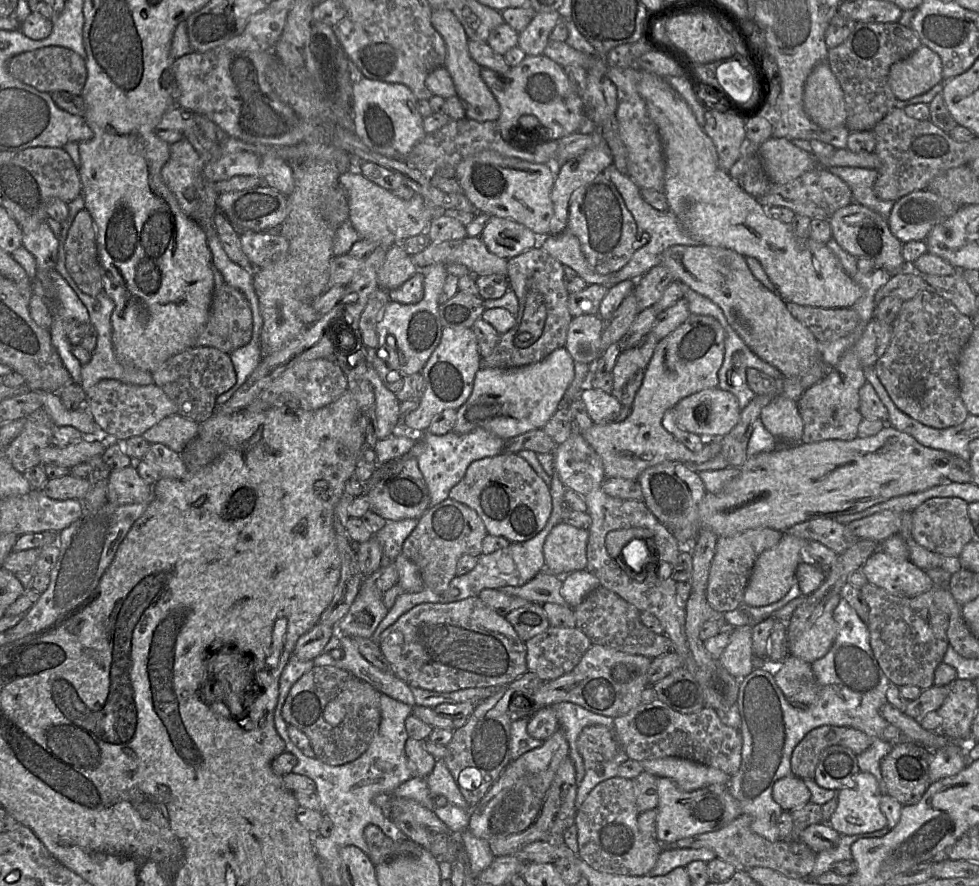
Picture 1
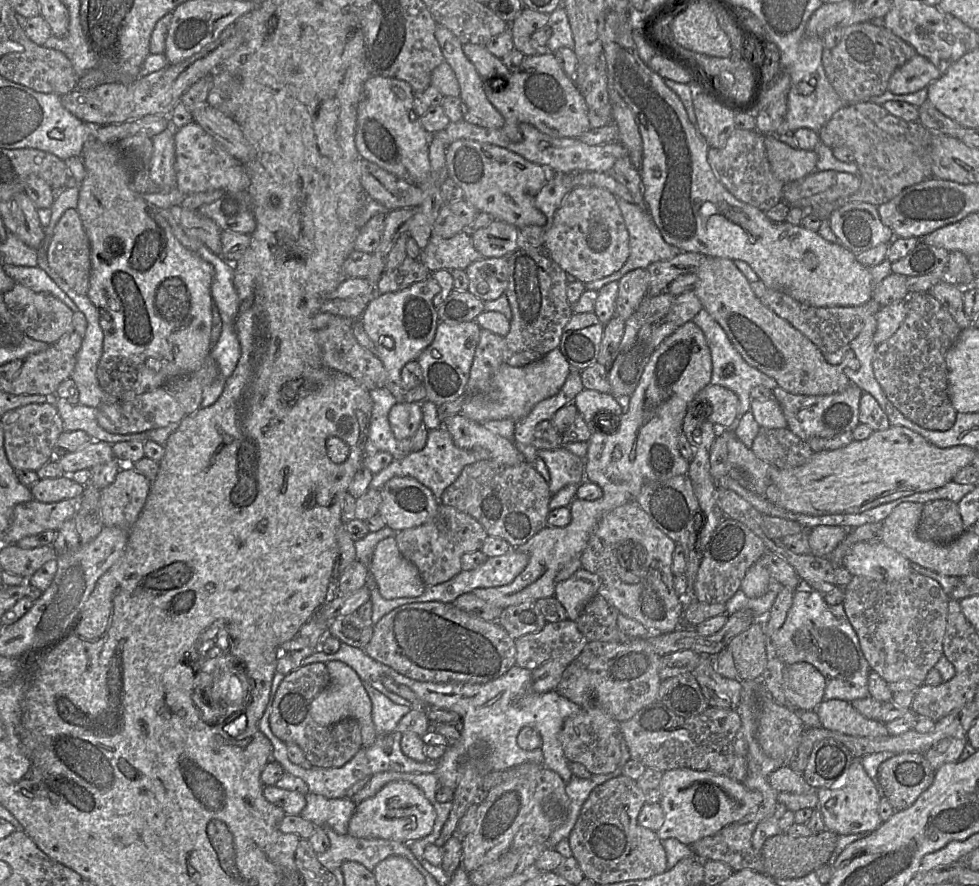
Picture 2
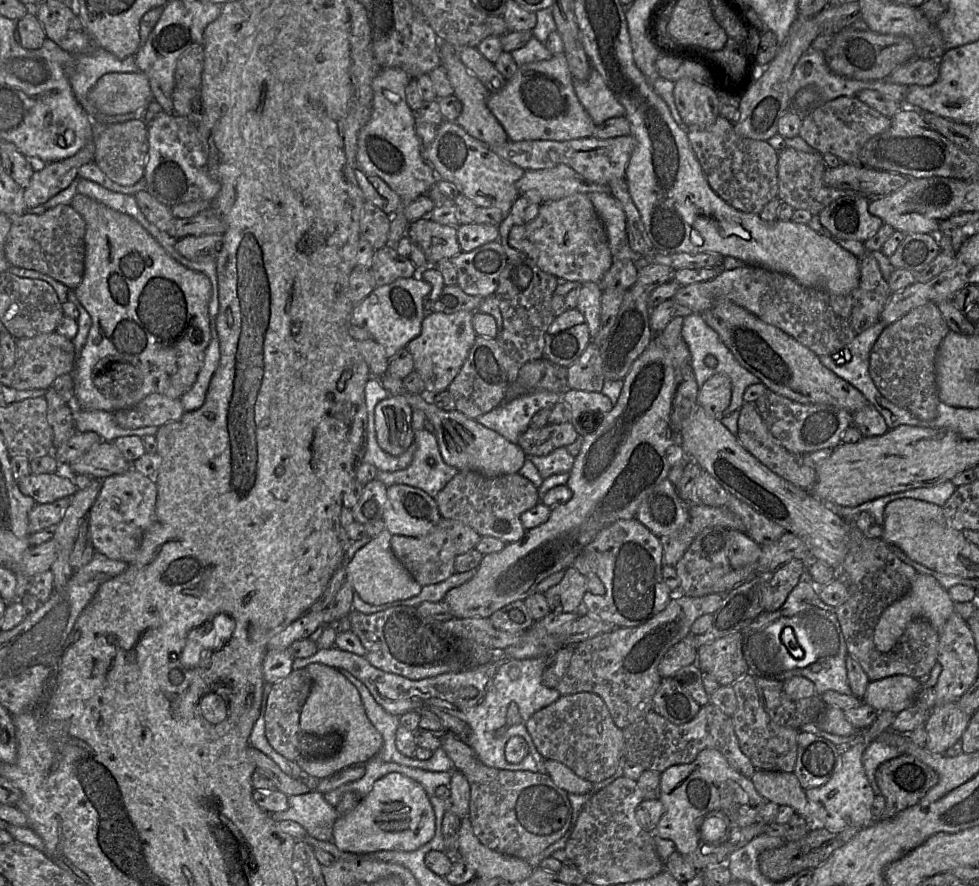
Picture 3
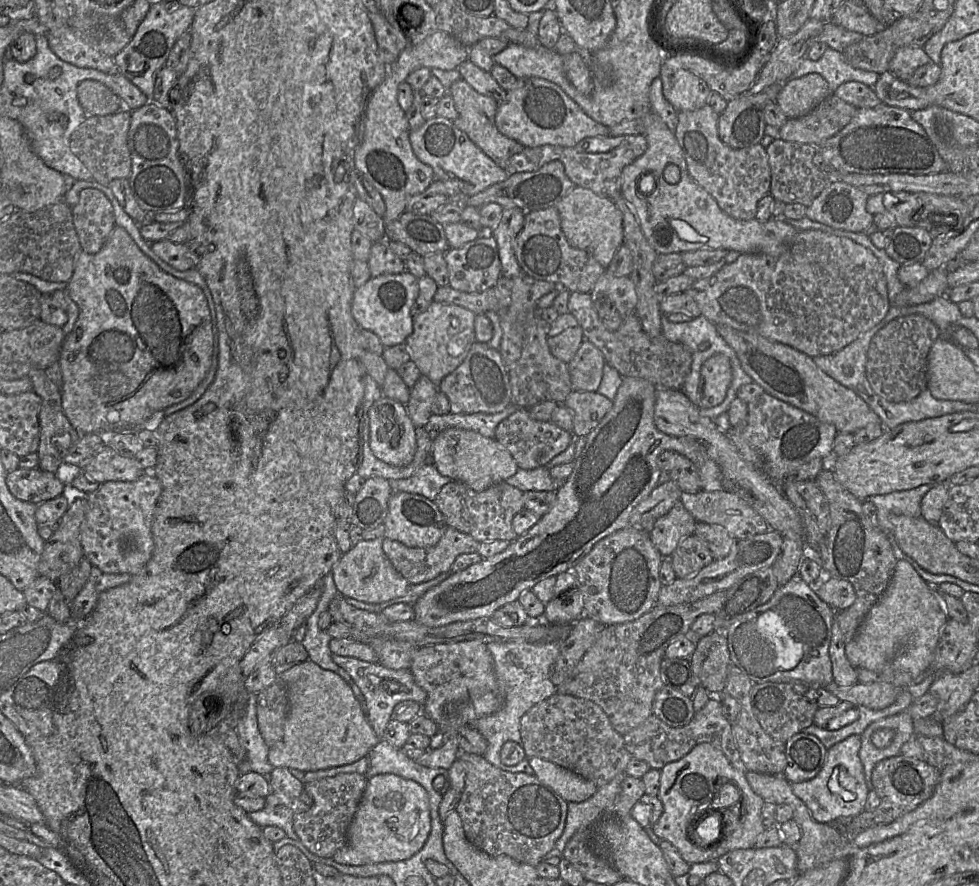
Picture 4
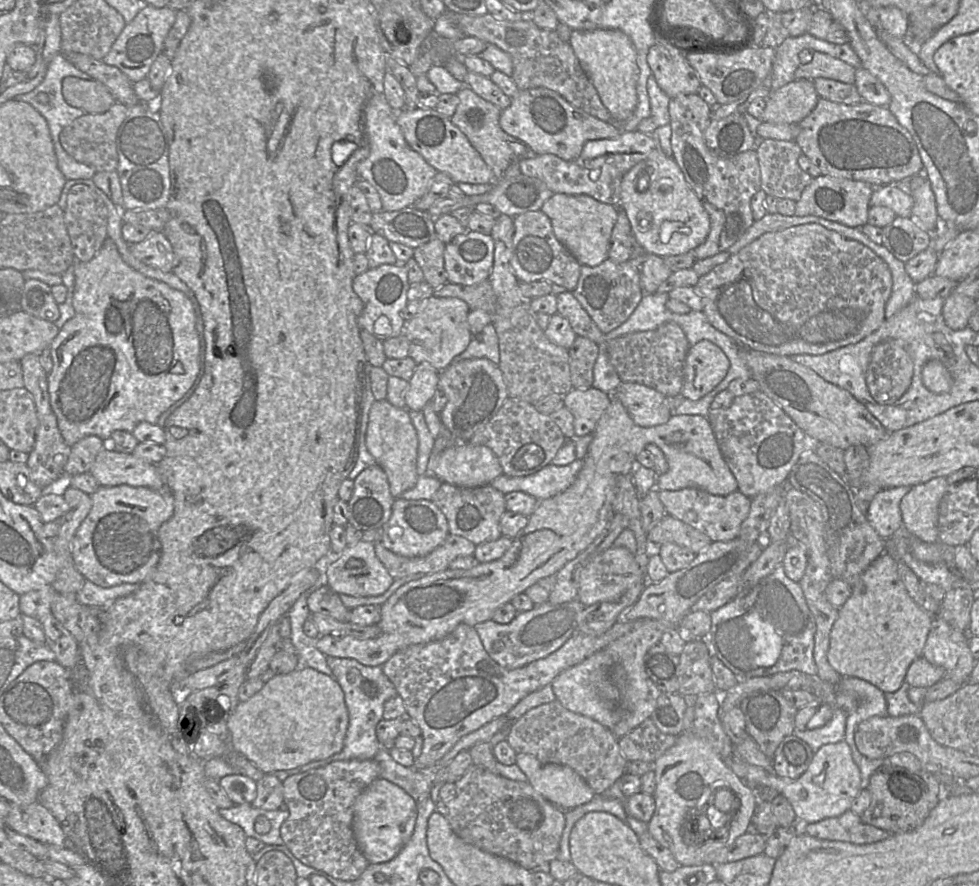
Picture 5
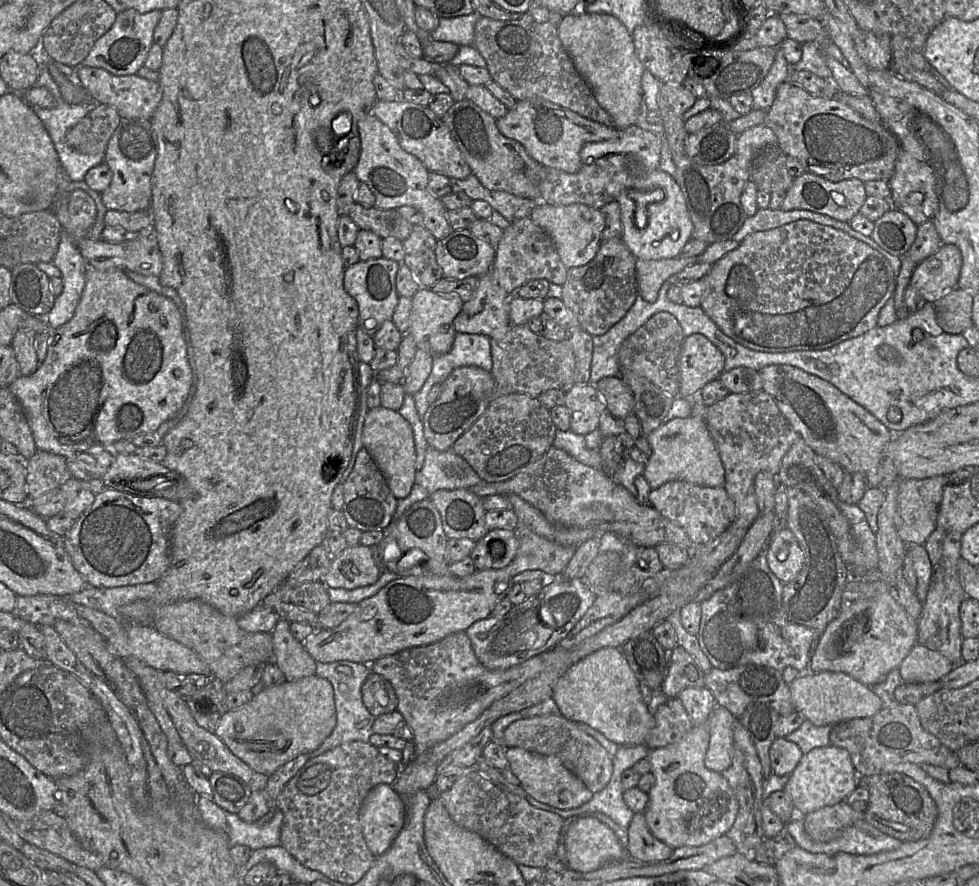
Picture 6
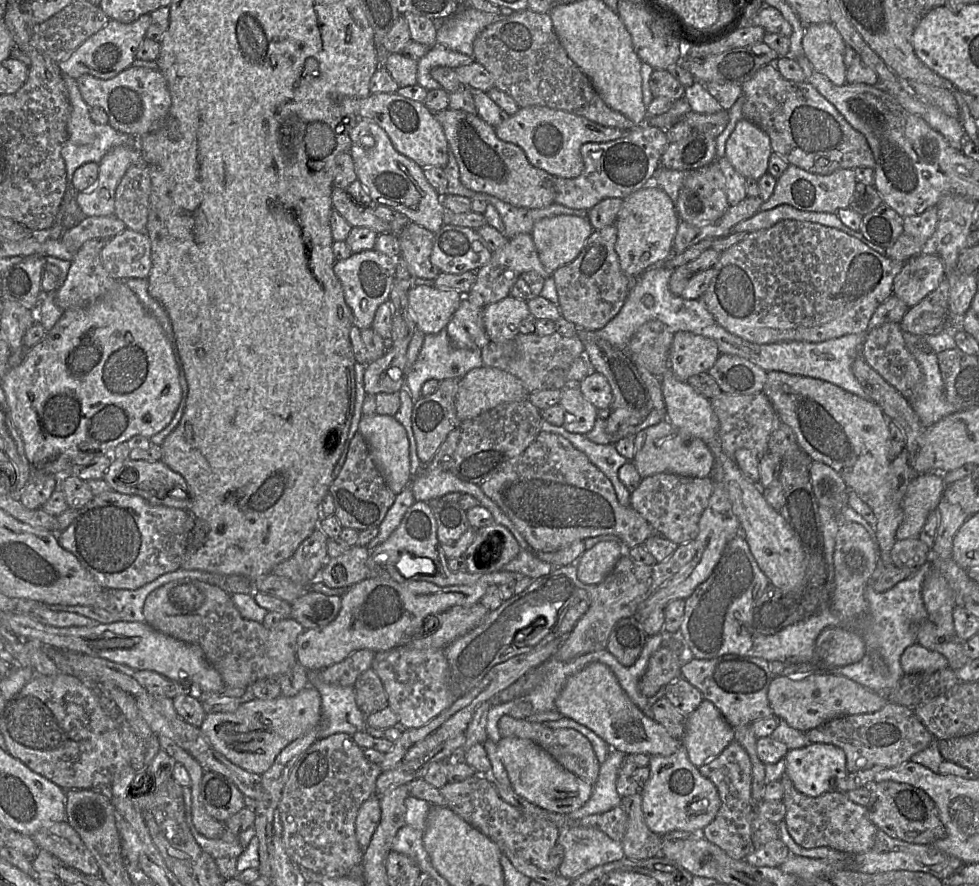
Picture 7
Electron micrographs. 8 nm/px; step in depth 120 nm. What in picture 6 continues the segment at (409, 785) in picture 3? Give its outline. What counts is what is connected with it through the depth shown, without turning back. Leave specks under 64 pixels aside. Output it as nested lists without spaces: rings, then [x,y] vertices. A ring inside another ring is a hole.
[[[378,784],[364,798],[359,818],[365,843],[373,854],[383,854],[405,824],[406,809],[403,799],[392,785]]]

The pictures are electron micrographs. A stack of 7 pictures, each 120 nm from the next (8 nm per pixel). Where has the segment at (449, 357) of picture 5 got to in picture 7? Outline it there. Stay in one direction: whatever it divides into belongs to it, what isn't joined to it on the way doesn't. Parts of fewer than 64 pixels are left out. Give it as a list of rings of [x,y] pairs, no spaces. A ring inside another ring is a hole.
[[[413,285],[408,291],[408,305],[416,327],[426,334],[437,334],[449,323],[463,295],[455,290]]]

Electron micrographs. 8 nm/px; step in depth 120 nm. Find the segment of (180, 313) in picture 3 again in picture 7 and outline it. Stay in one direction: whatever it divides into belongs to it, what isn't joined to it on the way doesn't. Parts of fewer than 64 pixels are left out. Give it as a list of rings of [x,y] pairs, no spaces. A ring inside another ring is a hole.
[[[116,281],[114,287],[95,302],[78,309],[70,309],[63,313],[52,329],[46,332],[43,339],[35,346],[26,350],[24,360],[1,378],[1,385],[11,412],[11,417],[23,443],[25,455],[31,467],[31,473],[48,473],[58,477],[72,473],[75,465],[88,463],[88,456],[96,453],[108,454],[113,457],[115,447],[140,435],[150,438],[164,429],[172,420],[182,400],[180,372],[173,346],[167,338],[157,319],[148,313],[135,293],[125,281]]]

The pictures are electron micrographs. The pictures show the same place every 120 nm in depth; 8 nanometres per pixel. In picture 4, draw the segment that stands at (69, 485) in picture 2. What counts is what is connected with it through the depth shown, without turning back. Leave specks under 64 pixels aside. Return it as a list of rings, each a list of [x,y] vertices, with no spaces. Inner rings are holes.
[[[38,467],[8,472],[6,485],[15,498],[36,505],[62,495],[65,486],[55,473]]]

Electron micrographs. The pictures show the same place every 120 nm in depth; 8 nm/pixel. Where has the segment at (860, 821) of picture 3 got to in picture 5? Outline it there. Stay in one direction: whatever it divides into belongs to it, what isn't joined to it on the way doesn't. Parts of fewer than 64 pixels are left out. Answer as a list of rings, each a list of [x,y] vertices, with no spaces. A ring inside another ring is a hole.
[[[844,740],[820,747],[815,752],[808,769],[796,780],[787,780],[762,767],[748,764],[734,753],[724,761],[738,777],[752,788],[767,788],[771,792],[777,792],[786,797],[800,824],[814,823],[842,815],[850,809],[853,800],[861,791],[860,771],[853,760],[849,744]]]

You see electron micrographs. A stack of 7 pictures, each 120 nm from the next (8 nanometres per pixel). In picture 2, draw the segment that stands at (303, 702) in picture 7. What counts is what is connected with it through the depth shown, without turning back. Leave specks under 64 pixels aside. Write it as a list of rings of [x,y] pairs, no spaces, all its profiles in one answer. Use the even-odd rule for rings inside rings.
[[[329,661],[326,667],[330,682],[313,701],[312,716],[316,723],[328,726],[347,718],[356,719],[361,728],[362,747],[371,747],[377,738],[376,728],[372,719],[372,702],[357,672],[341,661]]]

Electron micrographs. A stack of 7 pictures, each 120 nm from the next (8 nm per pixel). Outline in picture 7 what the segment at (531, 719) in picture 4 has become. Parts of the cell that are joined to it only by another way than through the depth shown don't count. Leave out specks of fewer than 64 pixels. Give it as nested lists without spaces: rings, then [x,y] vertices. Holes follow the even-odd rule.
[[[503,716],[499,721],[498,729],[502,738],[518,737],[532,740],[547,751],[565,769],[592,785],[595,783],[601,764],[591,742],[577,730],[568,728],[551,729],[540,723],[530,722],[526,719],[515,719],[511,716]]]

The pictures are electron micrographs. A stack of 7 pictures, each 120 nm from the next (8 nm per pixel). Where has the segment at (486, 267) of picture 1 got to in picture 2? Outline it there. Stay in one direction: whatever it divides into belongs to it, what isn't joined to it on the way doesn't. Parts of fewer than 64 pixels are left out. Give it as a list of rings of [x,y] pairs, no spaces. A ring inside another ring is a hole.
[[[467,230],[451,238],[432,235],[427,246],[422,250],[419,261],[430,272],[437,270],[465,270],[471,263],[483,258],[474,248]]]

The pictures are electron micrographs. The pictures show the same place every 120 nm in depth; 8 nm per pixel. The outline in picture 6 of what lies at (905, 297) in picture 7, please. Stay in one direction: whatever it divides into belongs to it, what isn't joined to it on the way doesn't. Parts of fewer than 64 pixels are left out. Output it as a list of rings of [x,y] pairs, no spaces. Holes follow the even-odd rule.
[[[941,244],[937,252],[916,264],[909,286],[914,287],[926,302],[934,303],[947,291],[957,287],[961,267],[962,256],[959,248],[953,244]]]

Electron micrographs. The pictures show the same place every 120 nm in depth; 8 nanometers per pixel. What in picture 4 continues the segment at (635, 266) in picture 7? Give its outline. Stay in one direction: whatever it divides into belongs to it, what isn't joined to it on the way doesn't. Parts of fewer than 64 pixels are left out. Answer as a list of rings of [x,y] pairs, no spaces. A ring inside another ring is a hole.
[[[652,110],[637,119],[641,119],[644,125],[644,136],[646,137],[646,140],[647,140],[647,150],[642,156],[640,156],[639,158],[634,160],[631,164],[623,168],[622,175],[621,175],[621,193],[622,193],[622,197],[630,204],[630,206],[634,211],[634,214],[638,218],[641,229],[647,241],[658,254],[683,253],[683,252],[695,251],[699,249],[725,249],[725,250],[735,250],[740,252],[741,254],[742,253],[764,253],[772,256],[778,256],[784,251],[784,247],[786,243],[788,243],[798,231],[795,227],[790,225],[785,218],[771,218],[768,221],[759,221],[756,218],[754,218],[751,220],[744,221],[744,220],[734,219],[728,214],[726,214],[719,207],[717,201],[702,186],[700,186],[697,182],[695,182],[694,179],[690,176],[687,169],[685,157],[677,141],[675,133],[668,128],[668,126],[664,123],[664,121]],[[647,173],[650,173],[654,176],[655,188],[648,195],[644,195],[638,189],[638,182],[640,178]]]

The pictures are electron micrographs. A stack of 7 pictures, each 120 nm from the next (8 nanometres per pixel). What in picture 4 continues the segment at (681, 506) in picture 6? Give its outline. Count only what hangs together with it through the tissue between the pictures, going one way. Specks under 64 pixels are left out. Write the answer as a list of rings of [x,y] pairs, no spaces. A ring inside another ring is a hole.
[[[701,490],[697,493],[683,492],[679,502],[683,504],[697,522],[721,525],[735,540],[748,539],[757,534],[770,531],[767,522],[746,501],[726,490],[711,492]]]

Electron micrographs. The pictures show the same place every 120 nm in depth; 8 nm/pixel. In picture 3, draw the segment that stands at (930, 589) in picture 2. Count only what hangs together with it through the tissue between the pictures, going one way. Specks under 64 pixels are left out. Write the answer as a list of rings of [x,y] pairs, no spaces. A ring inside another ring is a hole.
[[[849,521],[847,552],[842,563],[833,568],[835,579],[848,585],[850,597],[836,607],[836,615],[847,646],[848,655],[859,662],[870,681],[877,681],[893,675],[920,678],[929,675],[937,662],[940,633],[931,623],[922,618],[910,621],[893,648],[888,652],[876,649],[873,634],[883,611],[904,596],[918,573],[903,563],[882,538],[868,538]]]

